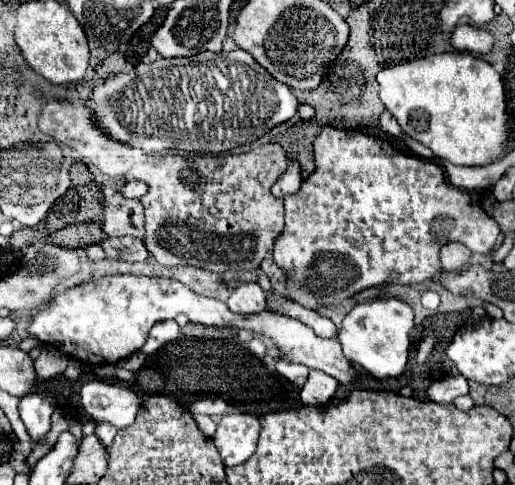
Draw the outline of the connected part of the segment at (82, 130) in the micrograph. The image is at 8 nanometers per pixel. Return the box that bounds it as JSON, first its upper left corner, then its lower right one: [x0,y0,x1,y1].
[39,98,289,290]

